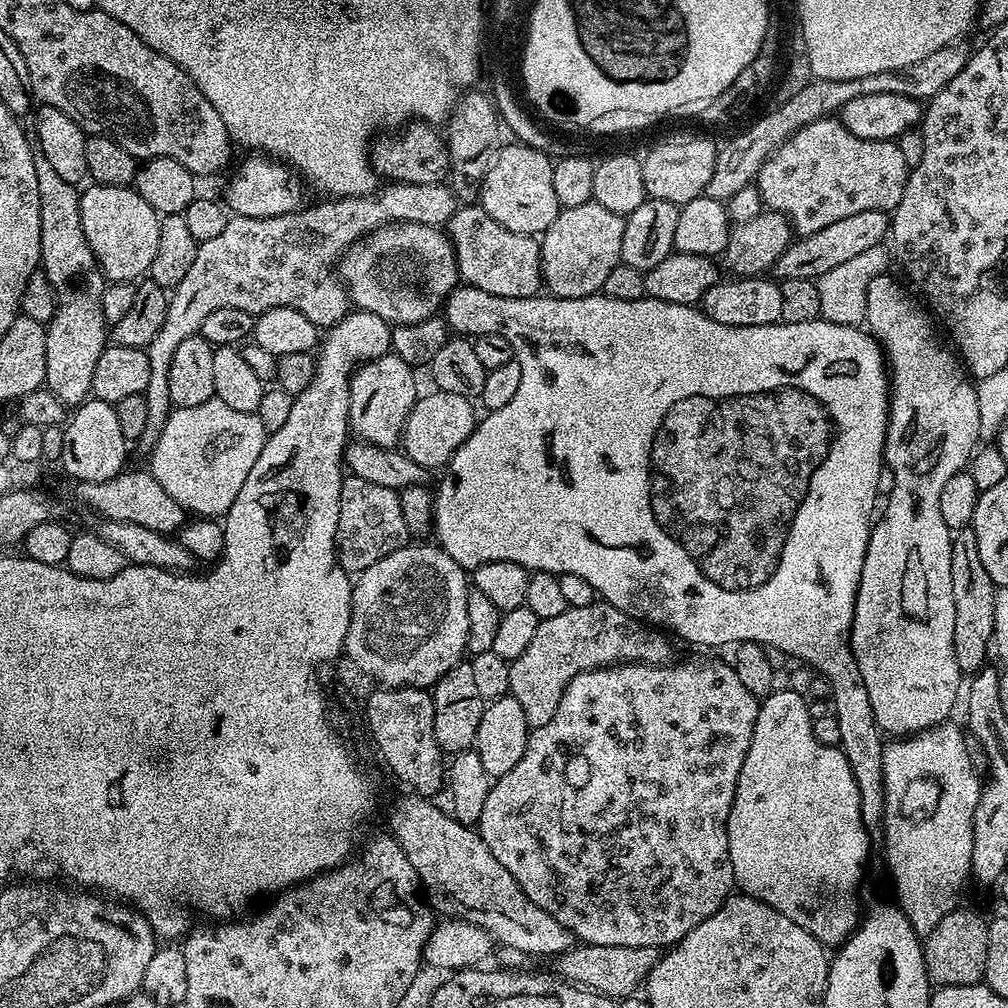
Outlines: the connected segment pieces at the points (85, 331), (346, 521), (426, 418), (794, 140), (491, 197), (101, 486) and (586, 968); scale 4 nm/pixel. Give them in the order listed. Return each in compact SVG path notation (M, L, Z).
M34 155L34 175L38 178L38 214L40 215L40 263L44 276L52 287L56 299L56 313L48 319L44 333L46 334L46 378L44 384L69 406L79 405L89 399L94 378L94 365L106 346L110 332L102 314L102 294L106 277L96 260L94 250L90 250L90 242L86 242L86 234L82 234L82 218L80 217L80 192L77 185L66 182L46 162L46 158Z
M345 475L340 491L340 509L336 523L336 560L349 574L365 572L374 562L394 554L409 543L406 518L402 518L400 493L395 488L366 482L366 478Z
M432 390L429 396L421 395L404 423L404 455L418 462L418 466L423 468L443 469L448 459L458 450L458 446L462 446L462 442L466 442L466 438L470 438L470 434L476 429L478 415L476 416L475 407L477 408L477 405L462 394Z
M825 118L815 120L807 124L802 130L798 130L788 141L783 144L778 153L778 170L788 170L796 178L800 176L798 170L808 170L810 166L810 192L804 182L804 194L796 186L798 192L786 192L780 194L776 202L774 192L762 194L765 205L773 212L780 212L792 221L792 226L797 237L809 236L826 226L830 222L838 222L838 218L850 218L850 214L862 214L862 210L878 210L891 213L902 202L902 190L906 190L906 182L910 169L906 166L906 158L902 158L902 150L896 140L867 140L866 138L854 138L846 126L838 118Z
M505 143L493 158L492 165L481 184L478 203L486 210L486 214L490 214L490 218L494 218L494 222L502 222L506 230L514 230L516 234L539 237L550 226L550 222L558 218L561 209L558 194L554 194L554 170L552 169L554 160L551 155L531 148L530 145L511 143Z
M151 471L119 472L114 478L97 484L77 483L76 496L88 508L93 508L98 515L104 516L105 521L134 522L138 526L146 526L146 530L163 532L165 534L179 533L186 523L184 508L158 486L158 478L152 476Z
M580 944L573 946L568 952L561 952L555 957L555 975L559 979L575 984L581 988L589 988L603 996L627 998L637 991L648 979L650 970L656 965L658 952L646 946L594 946Z

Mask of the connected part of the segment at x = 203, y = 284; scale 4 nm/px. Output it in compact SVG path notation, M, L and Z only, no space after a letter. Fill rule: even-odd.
M388 182L369 196L324 198L319 202L321 204L312 204L309 208L304 206L294 212L283 212L277 216L264 218L232 214L229 215L226 230L222 230L222 234L199 241L194 262L186 278L182 278L182 282L178 282L178 286L171 289L166 322L162 322L162 330L154 334L154 342L150 342L146 349L150 358L150 382L143 395L146 398L146 422L142 433L145 445L155 444L168 413L174 407L170 398L170 358L174 356L174 350L178 350L179 343L186 342L186 338L199 333L202 322L213 310L234 306L238 310L259 314L274 306L290 306L294 310L302 310L302 314L306 314L306 318L310 318L310 322L314 322L317 329L327 330L350 310L348 292L334 271L334 265L354 241L379 228L381 224L418 222L444 226L458 207L455 194L444 182L438 184Z

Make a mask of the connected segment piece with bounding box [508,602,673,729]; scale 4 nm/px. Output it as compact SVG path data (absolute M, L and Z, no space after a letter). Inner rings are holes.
M597 602L570 608L555 618L541 620L526 651L510 661L510 695L522 706L529 729L546 726L562 702L566 686L583 672L611 668L613 664L666 664L673 659L672 644L659 627L635 620L618 606Z

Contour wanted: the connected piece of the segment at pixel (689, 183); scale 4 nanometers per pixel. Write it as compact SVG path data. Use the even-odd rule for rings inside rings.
M692 136L689 140L672 140L669 144L660 144L657 148L650 149L645 156L642 156L642 178L644 179L645 193L653 200L674 202L681 206L694 198L703 196L710 178L714 178L714 162L717 151L718 144L707 140L704 136Z

